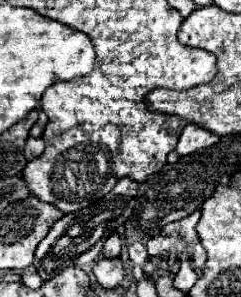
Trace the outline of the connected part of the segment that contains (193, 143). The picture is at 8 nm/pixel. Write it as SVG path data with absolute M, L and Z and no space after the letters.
M189 123L183 133L179 135L179 143L177 143L177 153L179 155L189 155L189 153L195 153L199 149L205 149L205 147L211 147L219 141L219 137L195 123Z

